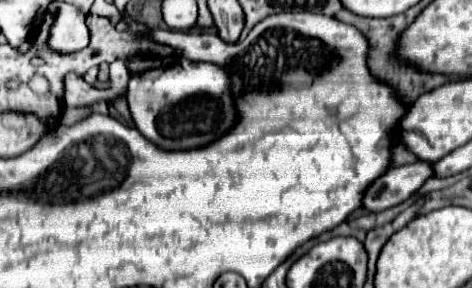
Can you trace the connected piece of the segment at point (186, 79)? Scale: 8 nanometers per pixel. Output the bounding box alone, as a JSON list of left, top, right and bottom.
[127,58,237,150]

